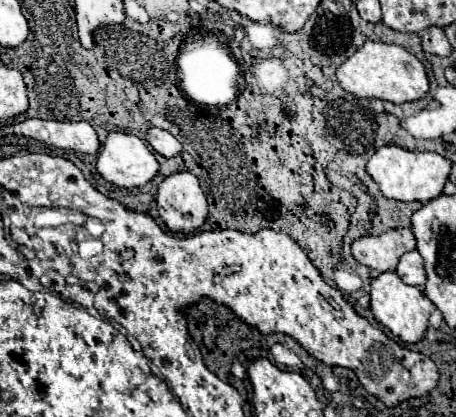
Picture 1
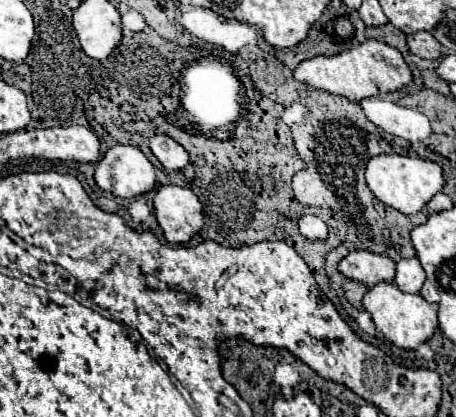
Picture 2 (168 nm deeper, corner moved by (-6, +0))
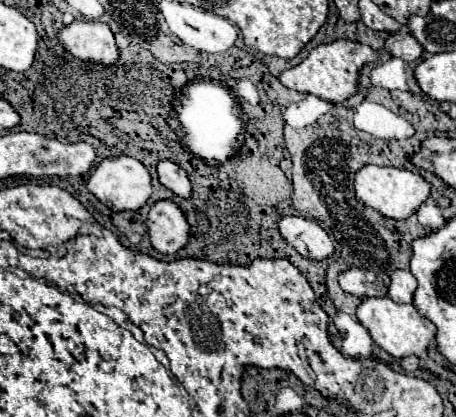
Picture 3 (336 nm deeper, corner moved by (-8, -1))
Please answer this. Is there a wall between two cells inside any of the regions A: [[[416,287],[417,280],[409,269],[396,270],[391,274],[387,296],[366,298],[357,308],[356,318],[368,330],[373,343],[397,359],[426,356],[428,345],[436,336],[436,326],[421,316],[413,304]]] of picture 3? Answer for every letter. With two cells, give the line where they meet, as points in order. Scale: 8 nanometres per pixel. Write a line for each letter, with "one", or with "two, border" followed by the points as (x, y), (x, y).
A: two, border (387, 297), (400, 303), (412, 303)

